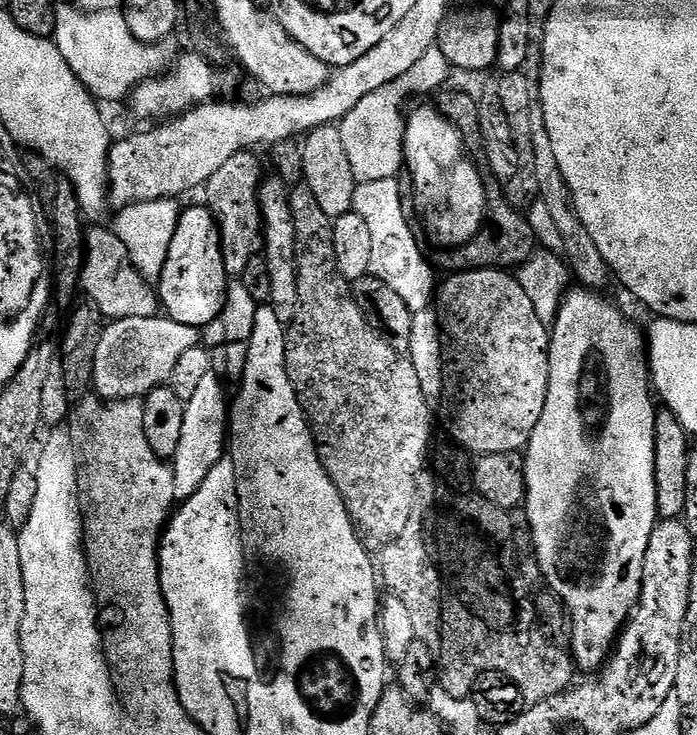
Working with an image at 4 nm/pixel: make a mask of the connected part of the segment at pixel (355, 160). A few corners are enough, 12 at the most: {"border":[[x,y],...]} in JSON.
{"border":[[435,46],[338,124],[357,184],[397,179],[404,99],[443,89]]}

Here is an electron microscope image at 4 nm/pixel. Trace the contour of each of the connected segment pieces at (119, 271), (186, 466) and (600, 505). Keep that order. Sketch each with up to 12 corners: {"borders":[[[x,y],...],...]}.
{"borders":[[[111,227],[86,232],[79,287],[109,321],[161,311]],[[215,371],[184,401],[176,486],[198,491],[230,444]],[[576,286],[524,456],[581,673],[660,516],[645,333]]]}

